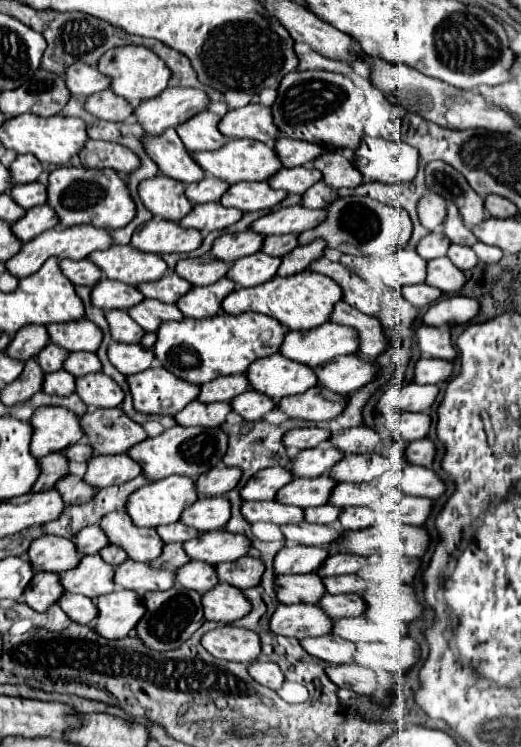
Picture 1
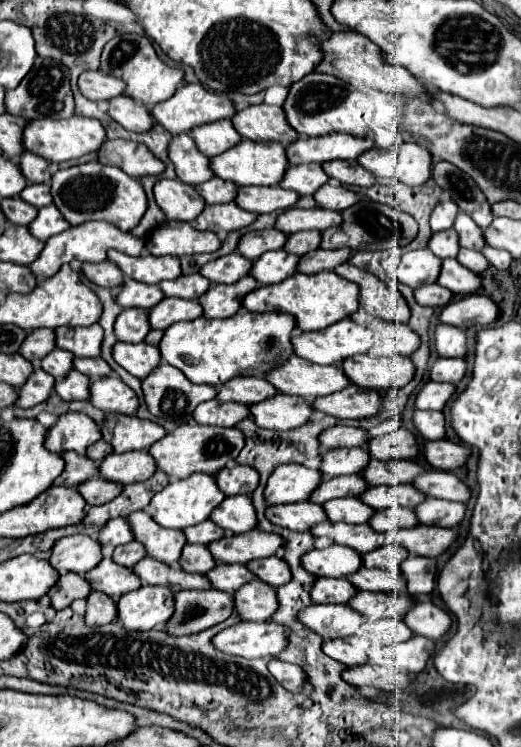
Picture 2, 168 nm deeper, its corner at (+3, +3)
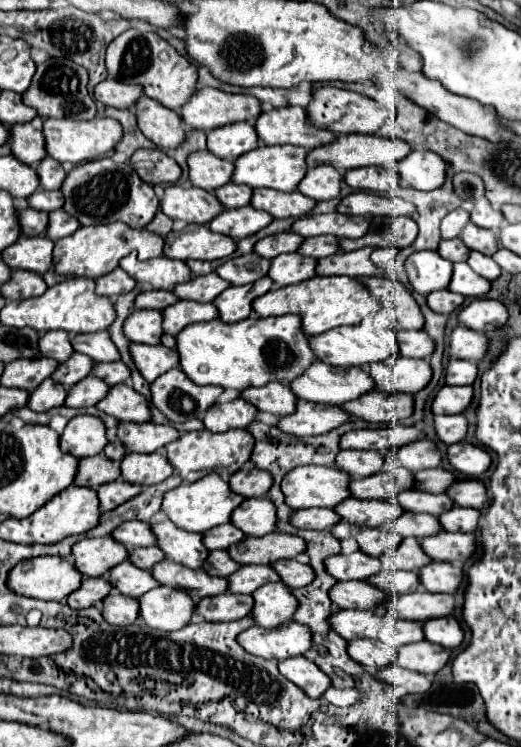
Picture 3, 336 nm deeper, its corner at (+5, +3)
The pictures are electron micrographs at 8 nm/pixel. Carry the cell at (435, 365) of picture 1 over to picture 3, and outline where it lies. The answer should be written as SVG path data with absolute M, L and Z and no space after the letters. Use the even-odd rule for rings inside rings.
M449 360L445 366L445 384L463 386L473 384L477 378L477 366L469 360Z

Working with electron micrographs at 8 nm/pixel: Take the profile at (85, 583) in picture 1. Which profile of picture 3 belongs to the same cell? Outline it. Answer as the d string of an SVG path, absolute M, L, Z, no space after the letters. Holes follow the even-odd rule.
M121 562L121 564L113 566L107 572L107 580L123 596L131 596L131 598L137 598L137 596L149 592L151 588L157 588L157 584L159 584L157 580L153 580L149 570L141 570L141 568L133 566L131 562Z

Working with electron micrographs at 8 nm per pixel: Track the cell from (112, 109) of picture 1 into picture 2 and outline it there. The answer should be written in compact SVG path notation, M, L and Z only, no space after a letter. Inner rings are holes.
M121 94L109 102L109 114L131 132L147 132L153 128L155 120L151 118L149 108L135 102L131 96Z

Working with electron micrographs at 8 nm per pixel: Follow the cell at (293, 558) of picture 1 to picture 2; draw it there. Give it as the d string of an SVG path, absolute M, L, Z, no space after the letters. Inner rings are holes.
M333 544L325 550L311 550L301 558L301 564L307 572L327 578L345 578L363 566L361 554L347 546Z

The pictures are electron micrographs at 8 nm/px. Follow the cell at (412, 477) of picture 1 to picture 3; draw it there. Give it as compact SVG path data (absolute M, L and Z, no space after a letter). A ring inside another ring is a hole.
M477 478L473 480L459 480L455 484L451 484L445 492L449 498L453 498L453 502L457 506L469 506L469 508L477 508L481 510L481 506L487 500L485 494L485 484Z

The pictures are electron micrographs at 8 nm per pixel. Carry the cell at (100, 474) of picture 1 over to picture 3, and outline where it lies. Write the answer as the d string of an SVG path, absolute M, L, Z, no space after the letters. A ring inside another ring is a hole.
M129 452L123 456L119 468L121 468L121 478L125 482L141 486L163 482L173 472L173 466L167 462L163 452L153 452L153 454Z

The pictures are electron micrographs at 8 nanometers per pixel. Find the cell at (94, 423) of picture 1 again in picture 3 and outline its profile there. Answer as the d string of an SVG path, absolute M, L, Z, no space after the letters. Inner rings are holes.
M119 422L117 436L125 448L139 454L151 454L169 442L173 442L179 432L169 424L153 424L153 422Z

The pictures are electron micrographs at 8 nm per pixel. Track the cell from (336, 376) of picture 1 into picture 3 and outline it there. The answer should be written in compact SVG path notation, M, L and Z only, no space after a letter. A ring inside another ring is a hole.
M397 354L381 362L371 362L369 376L383 392L415 394L429 384L431 368L427 360L413 360Z

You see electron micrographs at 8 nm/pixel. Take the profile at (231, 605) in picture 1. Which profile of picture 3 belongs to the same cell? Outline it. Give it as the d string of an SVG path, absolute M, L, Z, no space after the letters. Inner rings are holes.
M269 582L257 588L251 596L255 600L251 616L255 624L263 628L275 628L291 620L297 608L297 600L283 582Z

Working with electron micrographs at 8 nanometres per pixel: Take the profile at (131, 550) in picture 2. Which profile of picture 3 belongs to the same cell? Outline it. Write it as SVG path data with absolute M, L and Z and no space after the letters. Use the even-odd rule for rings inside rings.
M147 546L147 548L133 548L133 550L129 550L129 558L127 560L131 564L135 564L137 568L149 570L153 564L157 564L163 558L165 558L165 554L157 546Z

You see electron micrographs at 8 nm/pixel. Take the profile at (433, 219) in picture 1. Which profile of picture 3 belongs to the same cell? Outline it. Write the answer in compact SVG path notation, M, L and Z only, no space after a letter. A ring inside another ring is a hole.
M455 208L451 210L443 220L441 220L441 236L443 238L457 238L465 226L465 222L469 222L469 212L463 208Z

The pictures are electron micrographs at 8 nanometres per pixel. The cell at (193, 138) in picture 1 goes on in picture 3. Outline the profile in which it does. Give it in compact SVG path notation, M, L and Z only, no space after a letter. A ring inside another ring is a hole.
M247 122L221 126L207 134L207 150L219 158L235 160L237 156L241 156L257 146L259 146L257 132Z

